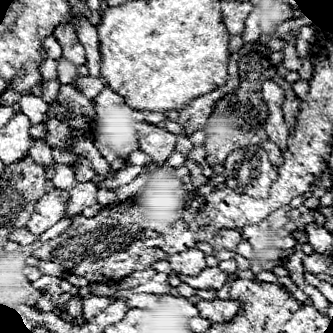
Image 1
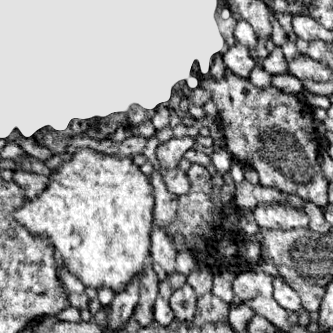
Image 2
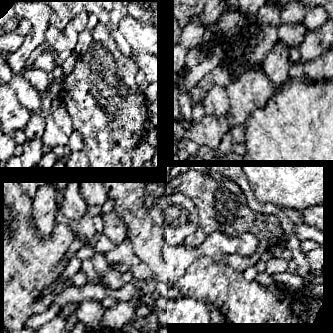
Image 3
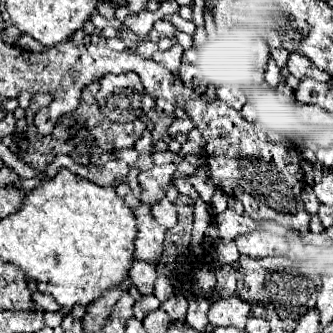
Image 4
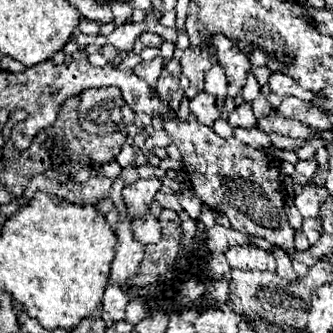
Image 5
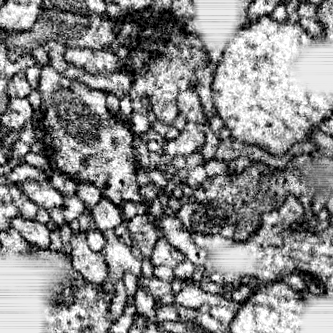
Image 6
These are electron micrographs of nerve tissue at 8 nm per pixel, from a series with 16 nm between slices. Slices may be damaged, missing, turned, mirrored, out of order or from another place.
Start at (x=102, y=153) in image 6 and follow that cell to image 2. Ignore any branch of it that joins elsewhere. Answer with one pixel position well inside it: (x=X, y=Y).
(x=265, y=128)

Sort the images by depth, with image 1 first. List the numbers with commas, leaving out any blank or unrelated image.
1, 3, 4, 5, 2, 6

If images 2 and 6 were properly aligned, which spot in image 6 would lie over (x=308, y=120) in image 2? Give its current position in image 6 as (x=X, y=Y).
(x=49, y=144)

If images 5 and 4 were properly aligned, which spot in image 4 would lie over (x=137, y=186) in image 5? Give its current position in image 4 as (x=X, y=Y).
(x=153, y=172)

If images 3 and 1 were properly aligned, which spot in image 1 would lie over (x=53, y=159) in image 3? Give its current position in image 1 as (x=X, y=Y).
(x=185, y=286)

